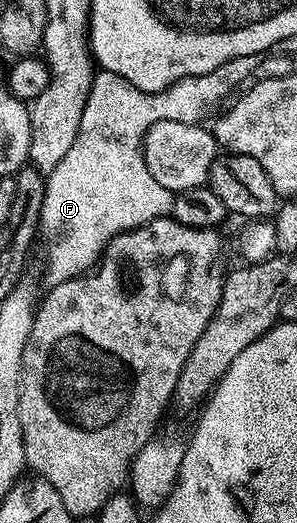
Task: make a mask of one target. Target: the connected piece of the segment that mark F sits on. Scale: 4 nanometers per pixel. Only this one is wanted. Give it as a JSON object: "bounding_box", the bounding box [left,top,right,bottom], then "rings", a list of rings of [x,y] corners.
{"bounding_box":[40,55,255,283],"rings":[[[252,55],[235,57],[219,65],[219,69],[211,69],[211,73],[180,79],[168,91],[156,91],[153,95],[135,89],[135,85],[110,71],[98,70],[94,74],[87,105],[83,109],[83,121],[79,121],[75,145],[71,145],[63,161],[59,161],[59,165],[48,172],[45,179],[40,226],[43,231],[57,235],[57,239],[49,243],[49,271],[53,274],[53,283],[62,283],[86,274],[104,255],[105,247],[114,237],[125,231],[134,231],[136,227],[142,227],[153,219],[164,219],[172,212],[174,192],[163,189],[163,185],[151,177],[151,169],[147,169],[143,150],[145,134],[151,125],[159,121],[200,124],[204,120],[201,118],[211,114],[213,107],[219,106],[240,83],[248,84],[254,78],[253,63],[255,59]]]}

